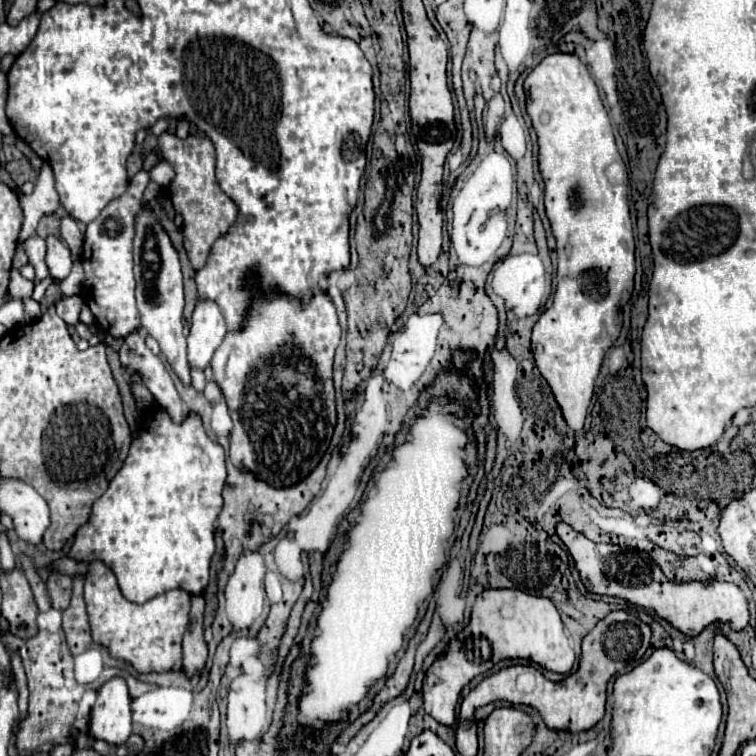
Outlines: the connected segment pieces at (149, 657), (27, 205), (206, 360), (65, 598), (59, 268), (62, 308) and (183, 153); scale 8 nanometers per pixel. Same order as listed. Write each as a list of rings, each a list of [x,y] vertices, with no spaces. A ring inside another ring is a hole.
[[[93,561],[85,579],[85,603],[93,641],[107,647],[111,657],[131,663],[137,673],[165,673],[181,661],[181,639],[189,625],[191,611],[191,595],[187,591],[171,589],[143,605],[137,605],[123,597],[113,571],[101,561]]]
[[[43,161],[41,169],[39,169],[39,181],[35,185],[35,191],[31,195],[21,197],[21,209],[25,215],[25,221],[23,221],[19,237],[23,237],[23,241],[31,237],[35,233],[39,219],[47,213],[53,213],[57,207],[59,207],[59,195],[55,191],[53,171],[51,171],[49,163]]]
[[[199,301],[193,311],[191,333],[187,337],[189,365],[203,371],[211,363],[211,357],[221,345],[225,333],[227,325],[219,307],[213,301]]]
[[[51,573],[47,579],[47,593],[51,599],[51,605],[59,611],[67,609],[71,599],[71,577],[61,573]]]
[[[49,235],[47,239],[47,265],[49,273],[57,279],[65,279],[71,271],[71,253],[69,247],[63,243],[63,239]]]
[[[81,295],[63,297],[55,307],[57,307],[59,317],[61,317],[67,325],[77,325],[79,313],[81,313],[81,307],[83,307],[83,299],[81,299]]]
[[[163,133],[157,139],[157,147],[159,147],[161,159],[171,163],[175,169],[175,177],[173,177],[171,185],[167,185],[167,191],[169,191],[175,211],[181,213],[181,217],[183,217],[183,241],[185,241],[189,261],[191,261],[193,269],[199,271],[205,265],[209,249],[215,243],[215,239],[219,235],[227,233],[229,227],[235,223],[237,207],[219,189],[217,181],[215,181],[215,147],[207,137],[191,135],[187,139],[179,139],[175,135]]]

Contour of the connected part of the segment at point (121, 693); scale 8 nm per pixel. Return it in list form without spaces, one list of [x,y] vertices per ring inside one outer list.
[[[121,677],[109,679],[97,691],[97,703],[91,711],[89,733],[109,745],[123,745],[131,729],[131,697],[127,683]]]

